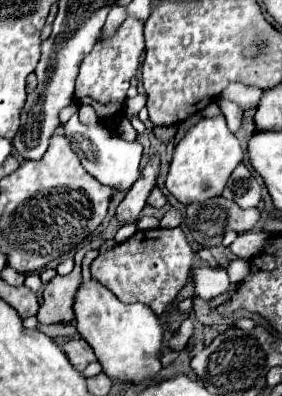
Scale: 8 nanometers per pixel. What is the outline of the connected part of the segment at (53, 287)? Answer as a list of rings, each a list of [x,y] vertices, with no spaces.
[[[96,238],[96,240],[90,240],[88,244],[84,244],[82,248],[78,248],[78,252],[74,256],[74,260],[76,260],[74,270],[68,276],[56,276],[46,284],[44,304],[40,306],[40,312],[38,312],[40,324],[58,324],[58,322],[72,322],[74,320],[72,302],[74,302],[76,290],[82,280],[80,278],[82,258],[90,250],[100,250],[104,242],[106,242],[104,238]]]

